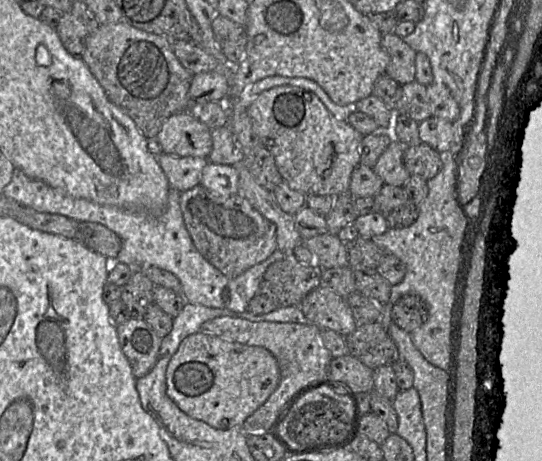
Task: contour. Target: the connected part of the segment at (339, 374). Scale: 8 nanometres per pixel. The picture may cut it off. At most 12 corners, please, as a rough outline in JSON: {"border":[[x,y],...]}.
{"border":[[351,354],[332,358],[327,376],[356,393],[375,392],[373,371]]}

